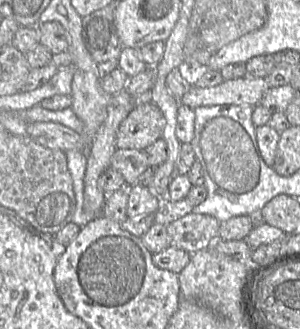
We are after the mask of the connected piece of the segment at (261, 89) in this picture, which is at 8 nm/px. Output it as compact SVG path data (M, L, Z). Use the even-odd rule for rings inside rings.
M243 77L224 80L214 87L193 86L179 100L192 109L200 106L251 105L256 106L269 89L264 78Z

